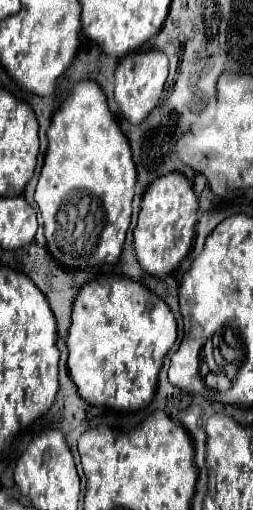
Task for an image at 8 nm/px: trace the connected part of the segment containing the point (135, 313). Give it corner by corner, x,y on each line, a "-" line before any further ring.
100,276
88,280
74,300
72,326
66,338
70,354
68,356
70,378
76,384
78,394
86,402
96,406
108,406
114,410
136,412
150,404
156,390
158,372
162,368
162,360
174,346
176,338
178,338
178,326
168,304
154,292
150,292
142,282
134,282
122,276

